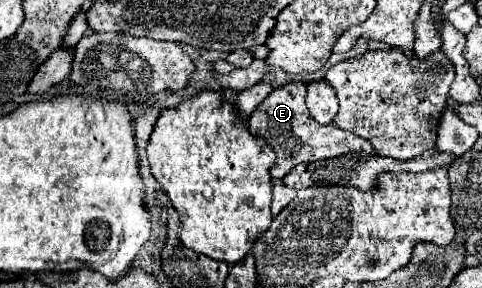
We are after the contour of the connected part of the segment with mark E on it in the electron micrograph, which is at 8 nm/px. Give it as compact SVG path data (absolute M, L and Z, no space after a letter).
M300 80L286 82L280 88L274 88L266 100L252 112L248 118L248 130L252 136L264 138L276 152L276 164L272 166L270 174L274 180L282 180L294 166L300 162L316 162L316 160L328 160L334 156L344 156L350 152L364 152L366 156L378 156L378 152L372 148L372 144L364 138L358 138L350 132L340 130L332 122L322 126L314 122L306 108L306 86Z

